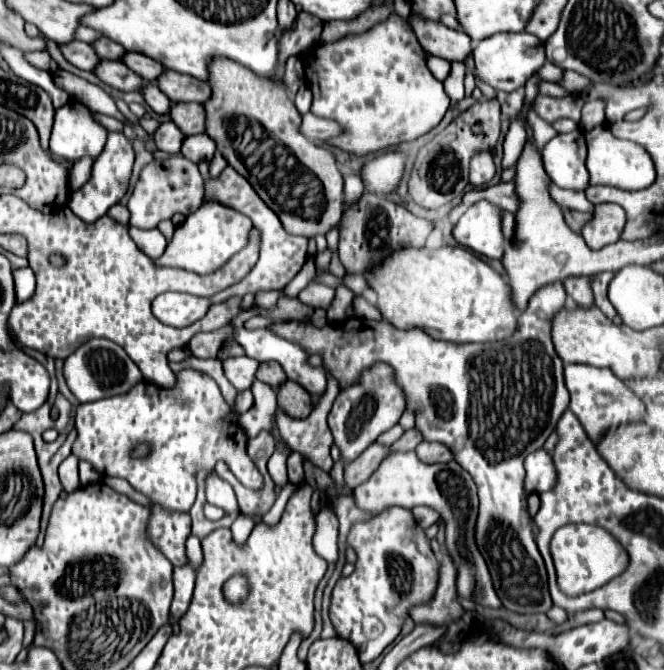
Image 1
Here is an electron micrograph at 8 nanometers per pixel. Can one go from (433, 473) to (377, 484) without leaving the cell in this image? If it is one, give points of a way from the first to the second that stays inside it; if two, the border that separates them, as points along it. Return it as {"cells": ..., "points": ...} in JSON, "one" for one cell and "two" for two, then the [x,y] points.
{"cells":"one","points":[[405,470]]}

